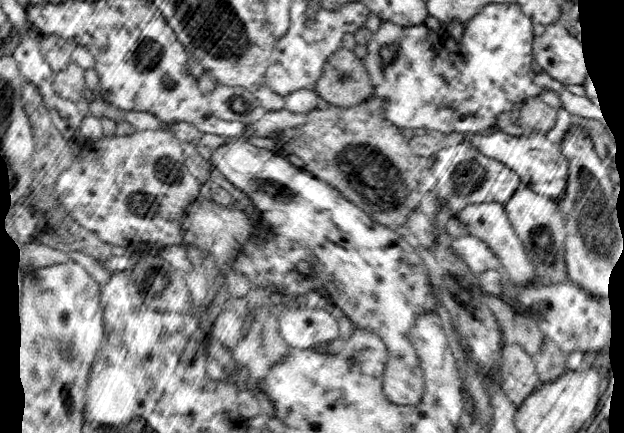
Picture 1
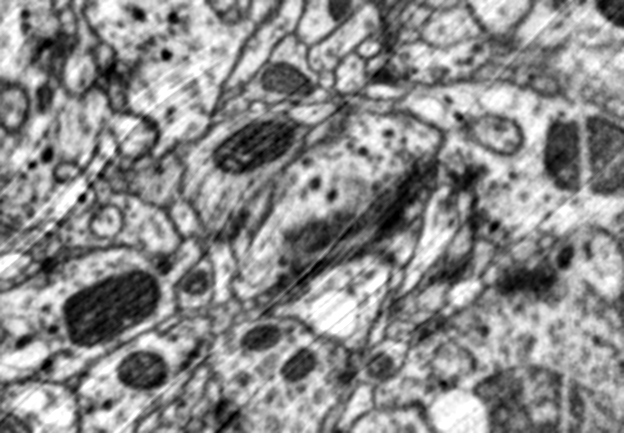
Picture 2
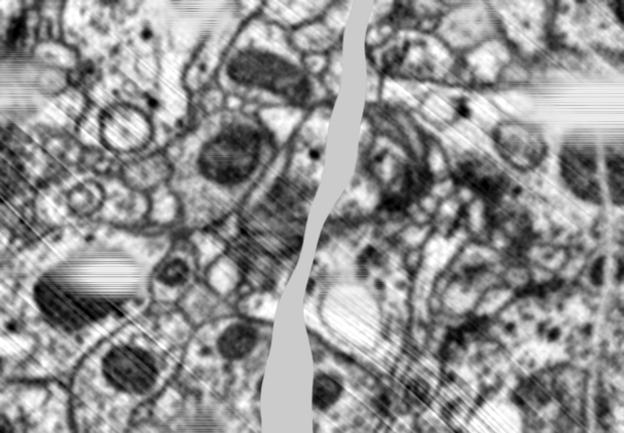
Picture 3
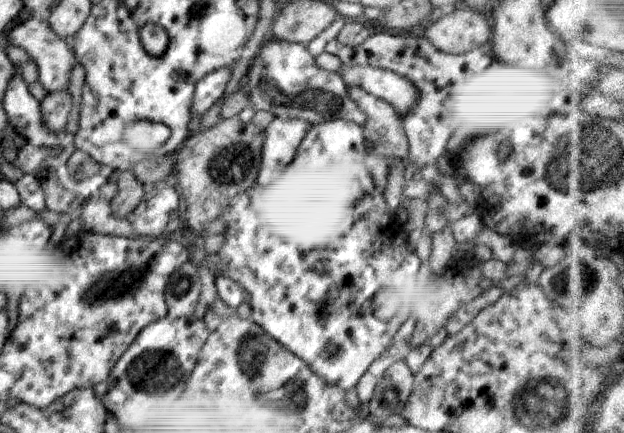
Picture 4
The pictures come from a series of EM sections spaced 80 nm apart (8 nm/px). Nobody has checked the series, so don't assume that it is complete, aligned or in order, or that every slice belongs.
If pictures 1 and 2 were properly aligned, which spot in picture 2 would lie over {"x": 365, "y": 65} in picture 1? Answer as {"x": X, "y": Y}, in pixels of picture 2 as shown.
{"x": 145, "y": 160}

